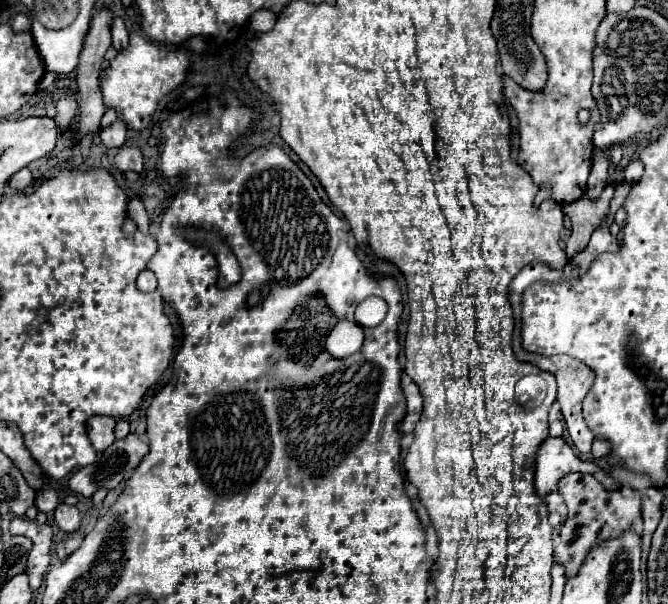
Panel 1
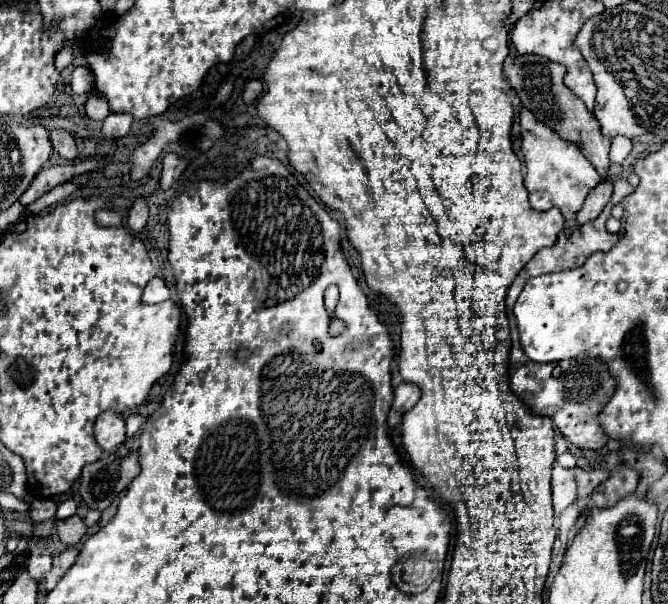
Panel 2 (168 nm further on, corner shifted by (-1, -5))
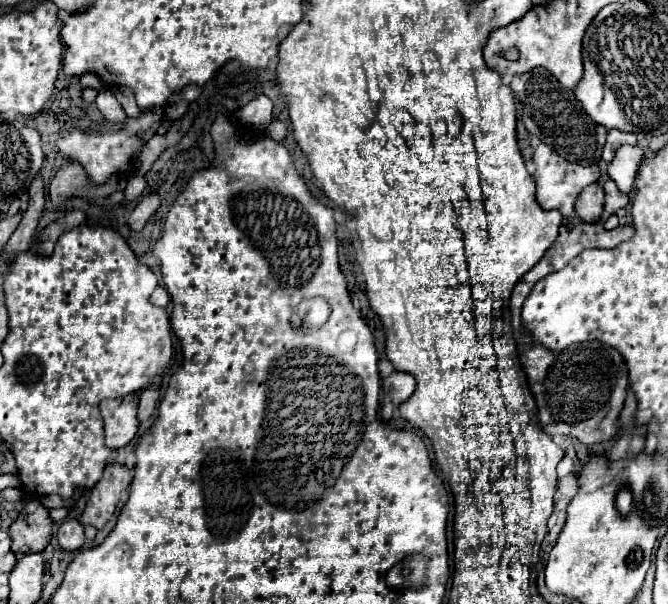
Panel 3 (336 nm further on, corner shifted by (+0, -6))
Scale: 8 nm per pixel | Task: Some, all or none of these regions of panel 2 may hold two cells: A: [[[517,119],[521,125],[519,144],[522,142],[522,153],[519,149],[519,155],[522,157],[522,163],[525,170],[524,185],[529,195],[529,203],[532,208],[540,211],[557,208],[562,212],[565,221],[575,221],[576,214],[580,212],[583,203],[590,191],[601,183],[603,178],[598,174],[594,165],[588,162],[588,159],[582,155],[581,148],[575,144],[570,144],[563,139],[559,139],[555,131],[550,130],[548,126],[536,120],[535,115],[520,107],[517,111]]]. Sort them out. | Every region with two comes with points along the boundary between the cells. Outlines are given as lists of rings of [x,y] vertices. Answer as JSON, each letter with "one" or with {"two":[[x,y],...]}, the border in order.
{"A":"one"}

